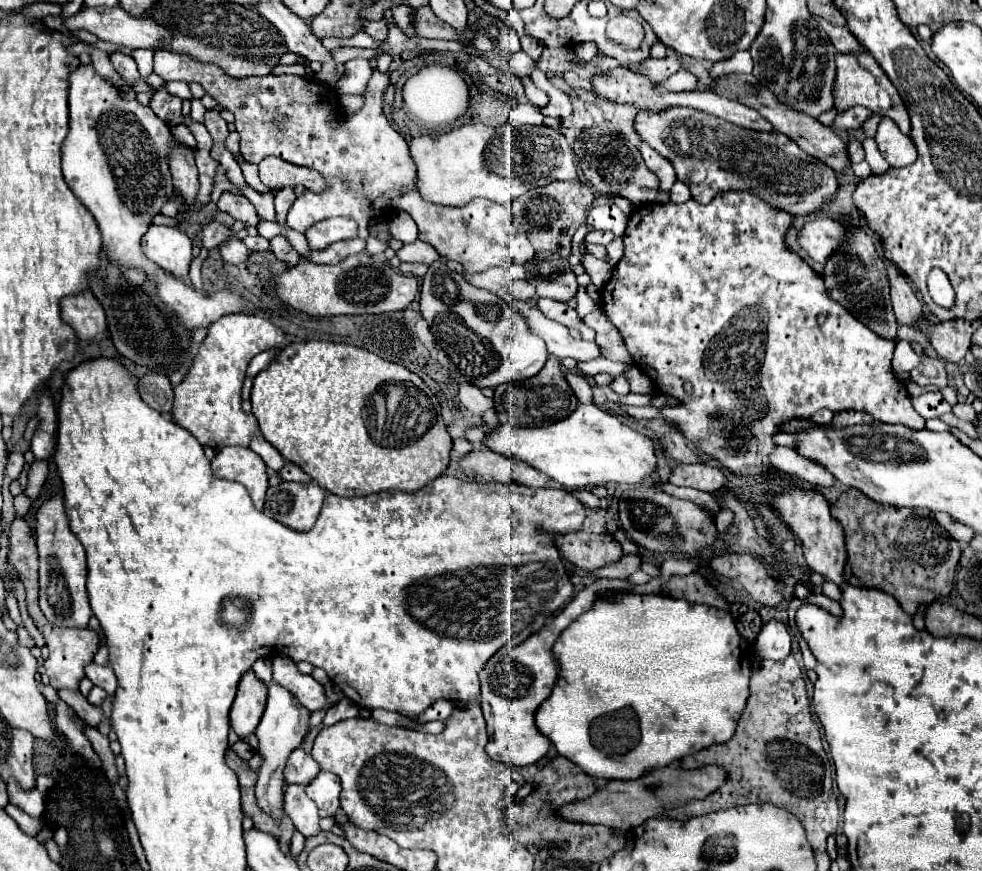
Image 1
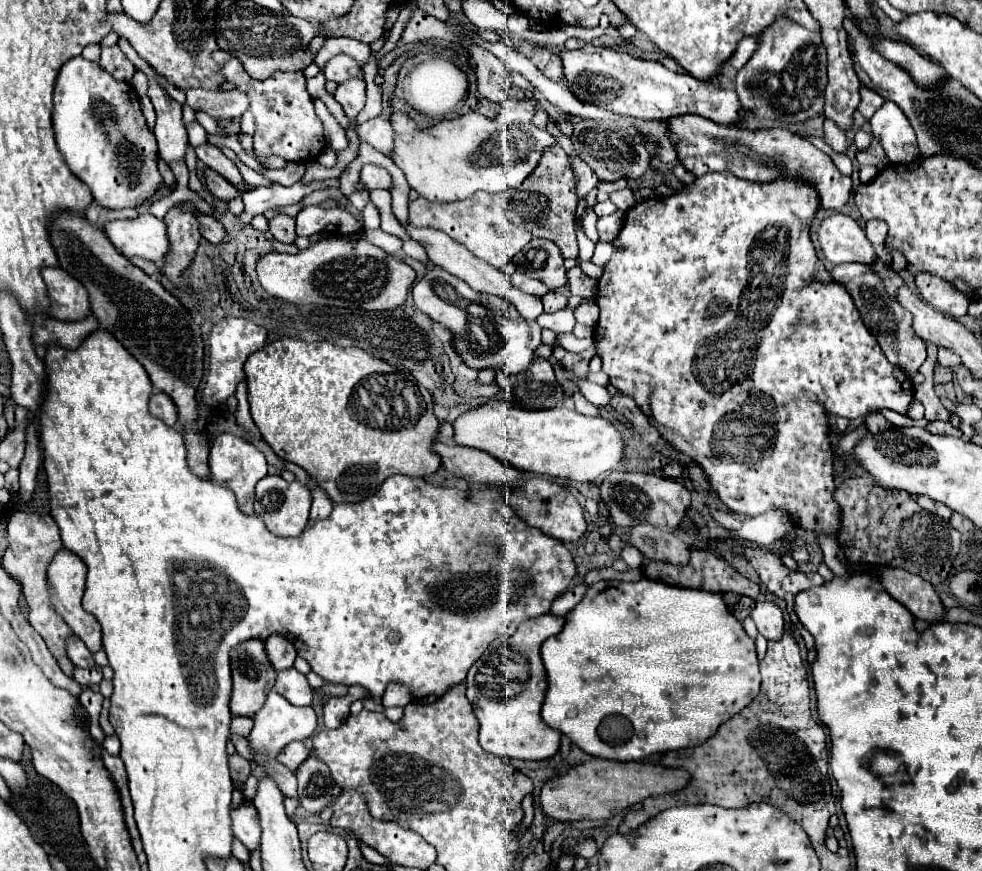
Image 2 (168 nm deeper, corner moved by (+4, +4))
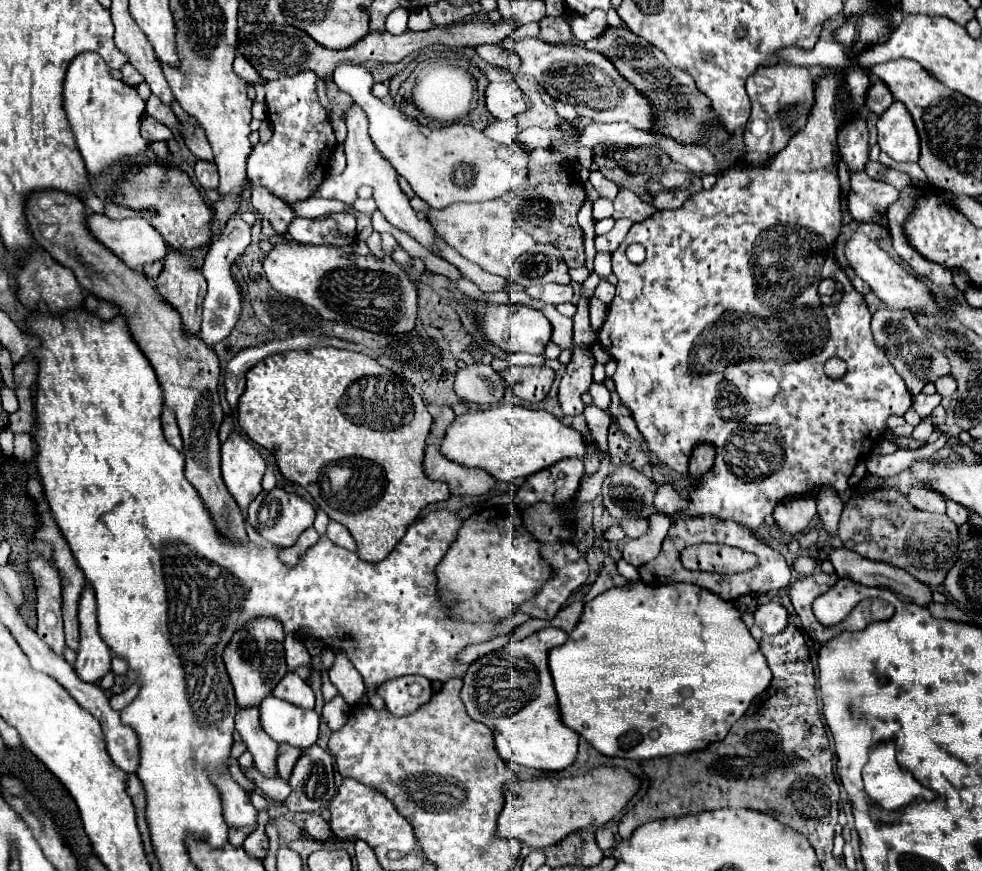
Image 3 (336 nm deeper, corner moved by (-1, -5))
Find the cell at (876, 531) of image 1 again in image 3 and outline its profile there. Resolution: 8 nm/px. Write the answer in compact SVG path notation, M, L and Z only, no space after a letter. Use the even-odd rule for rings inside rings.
M876 487L850 499L840 517L838 537L846 549L900 567L930 587L942 585L948 569L958 561L958 527L950 517L918 511L898 487Z

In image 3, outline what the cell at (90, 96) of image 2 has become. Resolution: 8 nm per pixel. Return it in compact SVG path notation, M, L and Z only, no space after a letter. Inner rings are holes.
M80 53L70 63L64 79L64 111L90 177L96 179L116 161L136 159L148 151L148 143L140 135L144 107L146 103L134 87L110 77L110 67L100 55Z

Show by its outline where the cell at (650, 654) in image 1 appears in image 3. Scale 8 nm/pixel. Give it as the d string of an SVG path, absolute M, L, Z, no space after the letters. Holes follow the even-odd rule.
M636 581L626 587L612 587L604 593L600 593L598 597L594 597L590 603L584 605L580 621L574 627L574 631L570 633L568 641L550 651L548 665L550 665L550 673L554 679L556 693L558 693L562 723L566 727L570 727L572 731L580 733L598 753L602 753L606 757L624 757L624 759L636 759L636 761L700 751L700 749L708 747L710 743L724 739L726 733L730 731L730 727L746 713L752 699L758 697L770 685L770 679L772 679L770 667L760 651L760 645L750 635L738 609L730 601L722 601L720 597L712 595L710 591L704 591L702 587L696 587L690 583L648 587L642 581Z

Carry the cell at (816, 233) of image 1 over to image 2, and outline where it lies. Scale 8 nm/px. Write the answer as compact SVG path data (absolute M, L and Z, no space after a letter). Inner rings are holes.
M847 214L825 218L817 234L821 248L831 264L859 262L865 266L873 266L877 262L877 254L863 228Z

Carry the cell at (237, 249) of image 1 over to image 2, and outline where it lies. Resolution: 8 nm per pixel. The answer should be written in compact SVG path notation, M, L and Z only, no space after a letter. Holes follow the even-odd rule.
M197 210L197 222L199 222L201 236L203 236L205 240L209 240L211 244L219 244L219 242L223 242L223 240L225 240L227 232L225 232L225 228L221 226L221 222L219 222L219 220L215 220L213 216L201 214L201 212Z

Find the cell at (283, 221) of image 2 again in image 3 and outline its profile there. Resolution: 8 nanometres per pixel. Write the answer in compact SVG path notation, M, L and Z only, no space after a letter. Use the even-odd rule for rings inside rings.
M254 187L252 189L252 205L256 211L260 211L264 215L264 219L270 221L270 225L274 227L274 231L278 235L288 233L288 227L294 219L290 205L286 205L284 201L274 197L266 187Z

